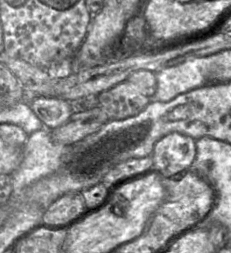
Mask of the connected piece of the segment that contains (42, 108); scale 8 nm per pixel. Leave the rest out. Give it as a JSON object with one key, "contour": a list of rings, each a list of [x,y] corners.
{"contour":[[[37,96],[30,105],[44,127],[50,130],[64,124],[76,110],[73,102],[61,97]]]}

